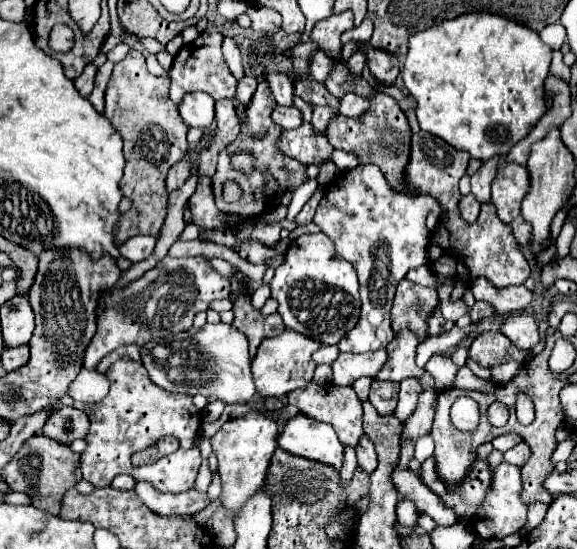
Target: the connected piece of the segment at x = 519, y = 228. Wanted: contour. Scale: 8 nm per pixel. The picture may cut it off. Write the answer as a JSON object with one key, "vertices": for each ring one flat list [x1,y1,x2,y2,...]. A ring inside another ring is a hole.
{"vertices":[[500,162,492,180,492,204,496,206,500,220,512,226,518,244,530,246,530,228,520,216,520,202,522,194,526,194,526,186,528,178,524,166]]}

